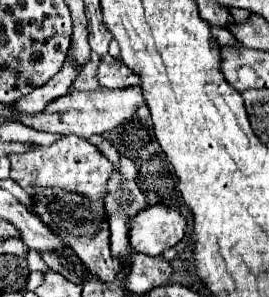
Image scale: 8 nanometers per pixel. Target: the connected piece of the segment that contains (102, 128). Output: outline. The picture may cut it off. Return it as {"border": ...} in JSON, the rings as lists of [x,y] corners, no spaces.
{"border":[[[105,87],[97,89],[97,91],[77,91],[71,89],[67,95],[53,99],[45,111],[35,113],[35,115],[17,115],[17,121],[21,121],[23,125],[29,125],[33,129],[39,131],[47,131],[47,133],[75,133],[79,137],[89,139],[95,133],[105,133],[111,131],[117,125],[123,125],[125,121],[131,119],[131,115],[135,115],[135,111],[139,109],[139,105],[143,103],[143,95],[141,95],[141,87],[125,87],[123,91],[105,91]]]}

